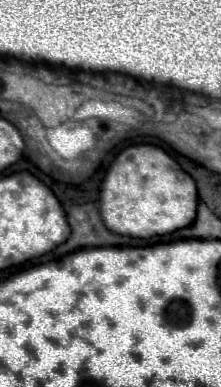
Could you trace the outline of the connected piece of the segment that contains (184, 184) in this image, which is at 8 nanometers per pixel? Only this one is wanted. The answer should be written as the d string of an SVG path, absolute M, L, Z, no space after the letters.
M150 144L122 150L112 162L100 192L100 214L106 228L132 238L152 238L186 228L196 218L196 206L194 180L162 148Z

